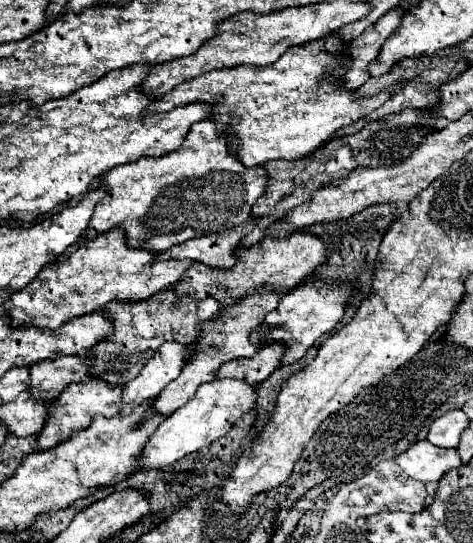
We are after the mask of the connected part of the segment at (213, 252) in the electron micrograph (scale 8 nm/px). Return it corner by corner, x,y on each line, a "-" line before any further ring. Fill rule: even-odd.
248,220
242,226
236,226
234,230
224,230
218,234
210,234
210,236
202,236
202,238
192,238
186,240
184,244
172,246
164,252
158,254
158,260
192,260
192,262
200,262
206,264
210,268
216,270
228,270
232,268
238,260
234,256
234,252
238,250
238,242
252,232
256,222

